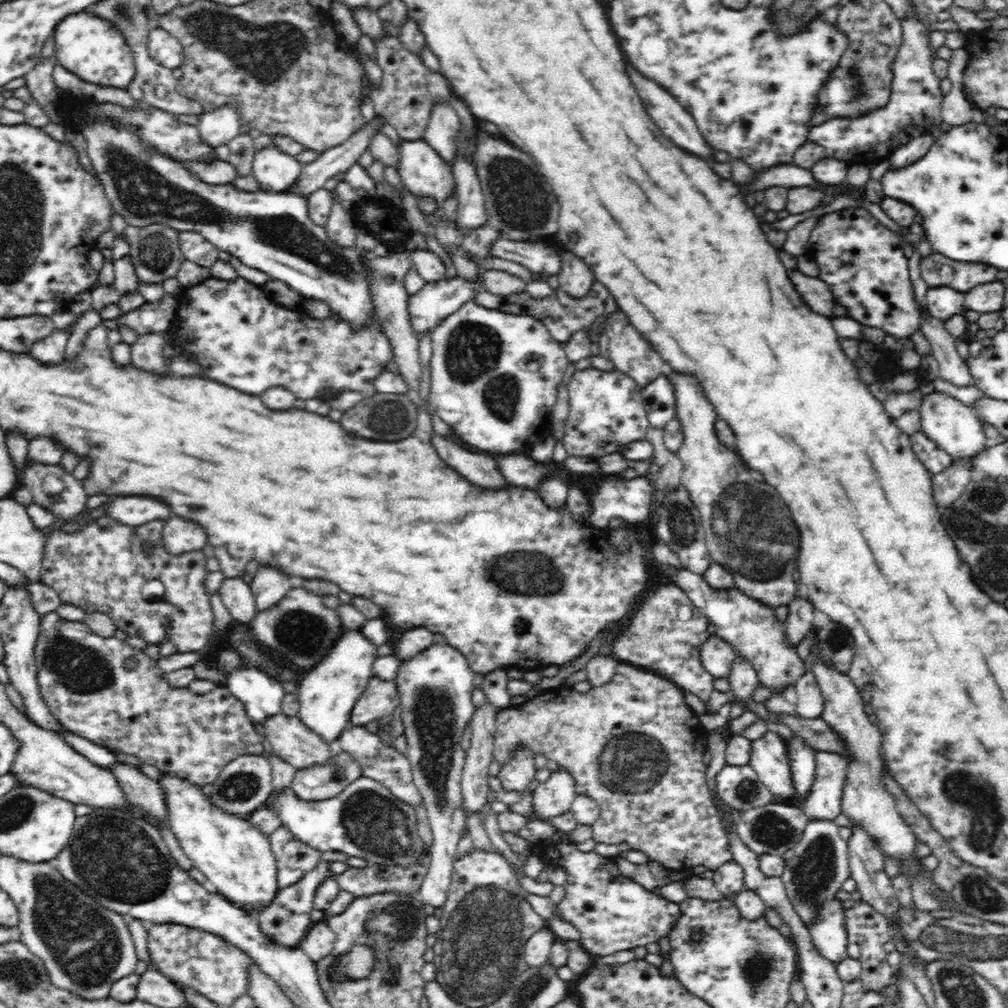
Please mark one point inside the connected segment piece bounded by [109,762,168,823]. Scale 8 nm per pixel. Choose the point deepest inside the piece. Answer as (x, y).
(140, 789)

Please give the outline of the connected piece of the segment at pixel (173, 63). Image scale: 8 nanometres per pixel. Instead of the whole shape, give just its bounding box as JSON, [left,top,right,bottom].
[148,28,183,70]

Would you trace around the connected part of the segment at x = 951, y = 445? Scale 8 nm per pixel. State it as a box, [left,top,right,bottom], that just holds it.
[918,392,987,459]

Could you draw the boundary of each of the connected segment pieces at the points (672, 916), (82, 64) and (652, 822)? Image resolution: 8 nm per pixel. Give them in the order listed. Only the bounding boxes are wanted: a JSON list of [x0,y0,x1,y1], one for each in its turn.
[[556,841,681,959],[54,10,136,89],[491,661,734,872]]

